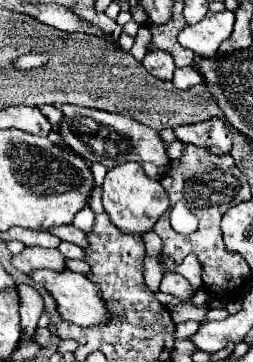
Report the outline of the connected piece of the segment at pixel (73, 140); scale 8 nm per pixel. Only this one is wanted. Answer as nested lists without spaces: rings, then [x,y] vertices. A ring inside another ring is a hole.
[[[54,104],[62,112],[60,120],[60,136],[78,156],[90,162],[100,162],[108,170],[120,166],[124,162],[152,162],[156,166],[168,164],[166,146],[158,138],[158,132],[120,114],[110,114],[94,108],[82,108],[74,104]]]

